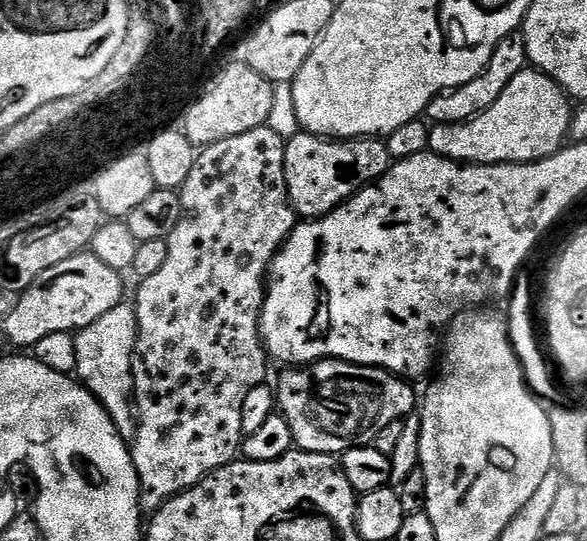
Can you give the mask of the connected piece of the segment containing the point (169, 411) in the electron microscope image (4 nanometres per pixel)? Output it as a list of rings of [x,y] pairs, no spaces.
[[[267,125],[265,127],[257,127],[248,133],[240,133],[240,137],[224,137],[224,141],[216,141],[212,145],[201,148],[197,152],[194,164],[192,165],[192,173],[188,177],[188,181],[184,181],[184,185],[180,189],[182,196],[182,219],[176,225],[176,229],[172,229],[172,233],[165,239],[168,245],[168,261],[164,261],[164,265],[156,273],[152,273],[152,277],[141,280],[137,285],[138,292],[135,293],[134,299],[132,298],[132,306],[136,313],[136,321],[138,322],[138,340],[134,346],[134,356],[132,357],[132,365],[128,368],[129,378],[132,380],[132,402],[136,408],[136,426],[134,428],[134,437],[129,444],[130,456],[136,465],[136,473],[140,481],[140,489],[142,490],[142,510],[146,513],[153,513],[159,511],[174,495],[178,495],[181,491],[186,491],[187,488],[199,483],[203,477],[210,474],[211,471],[220,469],[224,465],[235,462],[239,458],[242,449],[242,410],[244,409],[244,397],[248,397],[250,390],[255,385],[261,384],[262,379],[266,375],[266,363],[268,364],[268,356],[265,347],[262,346],[262,335],[260,330],[262,302],[266,297],[266,283],[264,280],[267,278],[267,272],[270,269],[270,263],[274,259],[274,255],[286,242],[286,238],[294,232],[296,226],[296,212],[290,205],[290,198],[288,197],[288,189],[286,188],[286,178],[284,177],[284,153],[286,152],[286,139],[278,131],[273,131],[273,126]]]

